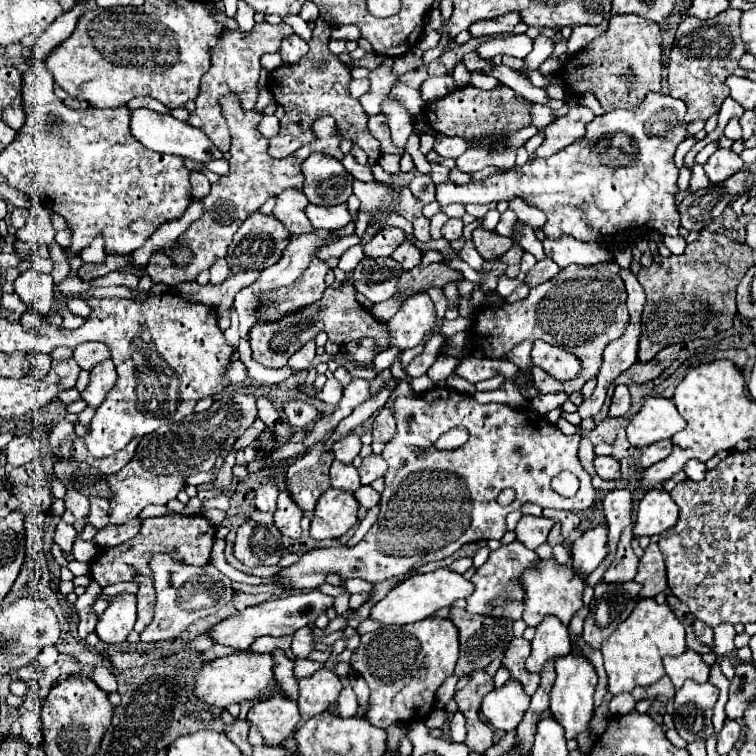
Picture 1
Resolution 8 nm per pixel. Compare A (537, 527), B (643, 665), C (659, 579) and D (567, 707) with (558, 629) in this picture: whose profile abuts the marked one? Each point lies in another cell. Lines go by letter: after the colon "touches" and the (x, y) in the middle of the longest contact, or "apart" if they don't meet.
A: apart
B: apart
C: apart
D: touches (563, 655)

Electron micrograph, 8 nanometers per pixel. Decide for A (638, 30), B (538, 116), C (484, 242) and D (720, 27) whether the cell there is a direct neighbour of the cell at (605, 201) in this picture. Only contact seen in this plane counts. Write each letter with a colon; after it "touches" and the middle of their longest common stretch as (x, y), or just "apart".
A: touches (633, 108)
B: apart
C: apart
D: touches (683, 103)

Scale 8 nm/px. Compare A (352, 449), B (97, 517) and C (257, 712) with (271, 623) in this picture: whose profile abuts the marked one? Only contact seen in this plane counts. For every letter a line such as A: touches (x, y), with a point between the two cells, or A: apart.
A: apart
B: apart
C: apart

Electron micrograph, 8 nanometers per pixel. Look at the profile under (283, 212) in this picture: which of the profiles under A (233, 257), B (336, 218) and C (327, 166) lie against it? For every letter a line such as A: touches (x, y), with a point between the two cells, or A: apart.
A: touches (282, 223)
B: touches (308, 217)
C: touches (305, 196)

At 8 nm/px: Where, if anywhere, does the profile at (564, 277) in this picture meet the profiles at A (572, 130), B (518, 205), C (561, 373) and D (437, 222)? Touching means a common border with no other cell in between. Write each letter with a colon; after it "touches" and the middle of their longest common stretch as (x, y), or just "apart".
A: apart
B: apart
C: touches (563, 349)
D: apart

